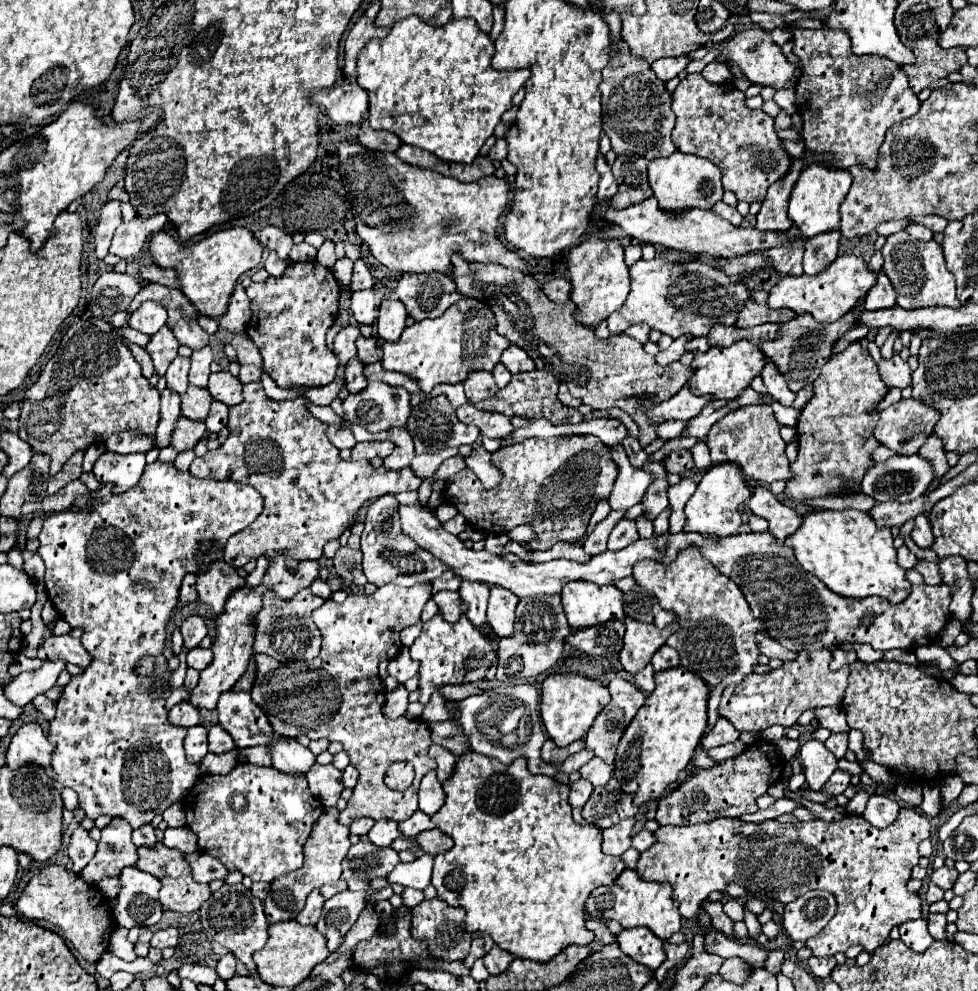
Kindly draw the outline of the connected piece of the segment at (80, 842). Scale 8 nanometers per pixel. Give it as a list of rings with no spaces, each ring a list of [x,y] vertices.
[[[77,828],[71,834],[71,842],[69,842],[69,858],[73,860],[73,872],[79,874],[95,856],[97,850],[97,842],[89,836],[89,832],[85,828]]]

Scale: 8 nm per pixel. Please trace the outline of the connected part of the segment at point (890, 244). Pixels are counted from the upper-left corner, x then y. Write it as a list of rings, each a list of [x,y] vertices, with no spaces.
[[[897,232],[887,236],[885,246],[881,248],[885,258],[883,272],[889,276],[895,292],[897,292],[897,306],[905,310],[925,308],[925,306],[949,306],[959,308],[961,302],[955,296],[955,278],[945,268],[943,250],[935,240],[921,242],[911,238],[907,232]]]

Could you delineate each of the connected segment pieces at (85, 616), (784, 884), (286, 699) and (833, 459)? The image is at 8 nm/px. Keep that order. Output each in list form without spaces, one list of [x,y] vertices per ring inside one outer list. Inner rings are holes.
[[[159,460],[155,464],[147,464],[145,466],[145,472],[139,480],[139,484],[136,484],[133,488],[125,492],[113,492],[113,488],[109,484],[101,484],[99,490],[95,492],[89,492],[87,494],[87,506],[85,508],[79,508],[79,506],[73,506],[73,508],[67,508],[67,510],[61,510],[61,512],[49,512],[45,514],[43,518],[43,530],[39,534],[39,556],[43,558],[45,562],[45,588],[47,588],[47,596],[51,600],[51,604],[57,608],[59,616],[69,622],[71,628],[81,628],[83,634],[81,634],[81,644],[83,648],[91,654],[91,664],[77,676],[71,678],[71,682],[63,688],[63,694],[61,698],[57,700],[57,714],[55,718],[51,720],[51,728],[49,728],[49,742],[55,744],[55,752],[53,752],[53,758],[51,758],[51,766],[57,774],[57,780],[63,784],[63,786],[69,786],[77,792],[77,798],[79,798],[79,806],[85,810],[87,818],[95,820],[97,816],[101,814],[109,814],[109,816],[123,816],[131,828],[139,828],[147,822],[153,820],[153,816],[157,814],[163,814],[173,802],[181,800],[183,796],[187,796],[195,784],[195,780],[199,778],[199,764],[191,764],[187,760],[187,754],[183,750],[183,738],[187,734],[185,728],[175,728],[169,720],[167,720],[167,714],[169,710],[165,708],[165,702],[167,698],[171,696],[173,688],[171,688],[171,676],[173,672],[167,668],[167,658],[163,658],[163,648],[165,648],[165,638],[167,638],[167,626],[171,622],[171,616],[173,616],[173,610],[179,602],[179,586],[181,586],[181,580],[185,574],[191,574],[197,570],[195,566],[195,552],[199,550],[199,546],[203,542],[215,542],[217,548],[223,548],[225,542],[229,540],[229,536],[237,534],[239,530],[243,530],[245,526],[249,526],[261,512],[263,508],[263,498],[261,494],[251,488],[249,484],[241,484],[241,482],[231,482],[231,480],[225,480],[225,482],[219,482],[219,480],[199,480],[195,476],[191,476],[189,472],[181,472],[175,468],[175,464],[161,464]],[[145,656],[153,656],[155,658],[155,670],[153,674],[149,676],[143,676],[139,674],[137,670],[137,664],[141,658]],[[157,680],[163,680],[159,688],[155,688]],[[155,690],[159,690],[161,694],[155,696]]]
[[[903,806],[897,820],[883,830],[869,826],[869,822],[857,814],[845,814],[841,820],[833,822],[811,820],[779,824],[777,820],[765,820],[763,824],[739,824],[739,818],[717,818],[705,824],[683,828],[661,826],[653,832],[655,844],[641,852],[637,862],[637,876],[655,882],[669,880],[673,886],[673,898],[679,904],[679,914],[685,920],[699,914],[703,900],[713,890],[723,892],[729,884],[743,886],[751,896],[763,902],[777,900],[781,904],[787,904],[813,888],[829,890],[837,900],[837,914],[833,916],[831,924],[827,924],[821,934],[807,940],[805,946],[809,946],[817,958],[829,958],[837,952],[847,952],[851,946],[863,946],[867,952],[873,952],[887,942],[893,926],[921,918],[921,900],[905,886],[911,878],[911,868],[919,862],[917,846],[921,840],[929,838],[929,834],[929,818],[911,806]]]
[[[429,582],[415,584],[411,588],[397,586],[397,584],[385,584],[385,586],[377,588],[377,592],[371,596],[351,594],[351,596],[347,596],[347,600],[343,604],[337,604],[329,598],[329,600],[325,600],[323,606],[319,606],[319,610],[313,612],[313,622],[317,624],[317,628],[323,634],[323,646],[321,646],[321,652],[317,658],[307,660],[307,662],[293,660],[293,662],[283,664],[267,654],[255,654],[257,676],[253,682],[251,698],[267,714],[267,718],[273,726],[273,732],[277,732],[281,736],[305,734],[311,740],[319,740],[319,738],[337,740],[343,744],[343,750],[347,752],[351,764],[357,768],[359,780],[357,780],[357,786],[353,788],[353,796],[349,798],[347,808],[339,816],[341,824],[349,826],[353,820],[363,818],[363,816],[369,816],[373,820],[387,818],[387,820],[397,820],[397,822],[409,818],[417,810],[417,790],[419,790],[421,778],[429,770],[435,768],[435,762],[427,756],[427,748],[431,746],[429,726],[419,718],[415,718],[415,720],[387,718],[381,712],[387,690],[385,690],[383,680],[377,678],[377,664],[381,660],[391,660],[395,654],[399,654],[399,650],[401,650],[399,632],[407,626],[421,622],[421,610],[429,598],[431,598]],[[393,762],[409,762],[415,768],[413,786],[409,786],[405,792],[391,790],[383,784],[383,776]]]
[[[859,340],[835,354],[821,368],[819,378],[813,382],[813,398],[805,404],[797,422],[799,456],[791,462],[791,478],[785,486],[785,496],[791,502],[837,496],[843,488],[851,488],[845,482],[861,484],[863,476],[875,466],[871,454],[881,446],[873,430],[879,420],[877,406],[887,392],[875,360]]]

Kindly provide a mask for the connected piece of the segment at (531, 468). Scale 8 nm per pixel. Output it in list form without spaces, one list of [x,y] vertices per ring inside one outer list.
[[[561,436],[551,440],[523,440],[503,446],[495,454],[495,466],[503,472],[503,482],[493,490],[483,490],[481,482],[467,468],[447,482],[445,496],[449,504],[459,506],[459,512],[469,524],[479,526],[487,534],[505,534],[517,524],[531,524],[537,540],[531,540],[533,550],[551,548],[555,542],[575,542],[585,534],[589,518],[601,500],[609,500],[617,478],[617,464],[611,458],[609,446],[597,436]]]

